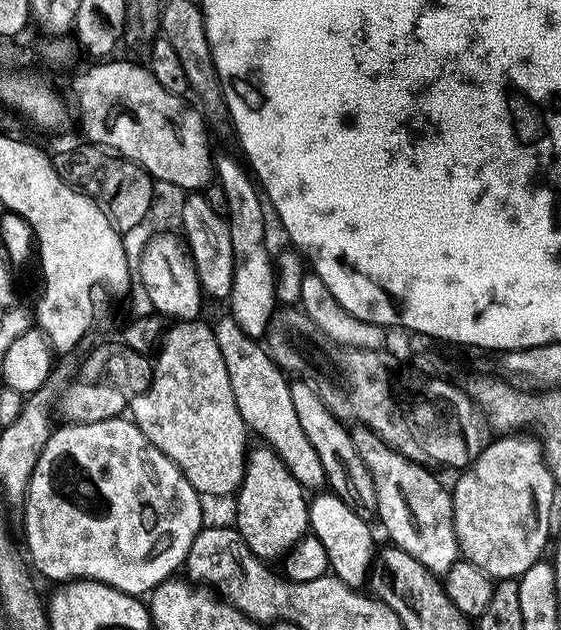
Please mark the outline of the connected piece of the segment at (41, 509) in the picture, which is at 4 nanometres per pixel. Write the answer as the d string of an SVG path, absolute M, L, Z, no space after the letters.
M127 417L111 418L101 422L77 422L75 424L64 424L53 429L48 437L46 448L38 460L38 464L32 473L32 479L28 485L28 497L24 499L22 517L24 517L24 538L28 541L28 554L32 562L48 578L53 578L53 583L63 584L69 580L91 580L104 582L115 590L121 590L123 594L133 596L147 595L157 584L165 582L167 578L173 577L176 570L185 565L190 544L194 544L197 534L202 527L200 524L200 499L201 495L186 481L184 474L180 471L165 454L161 454L149 438L136 427L136 423Z

